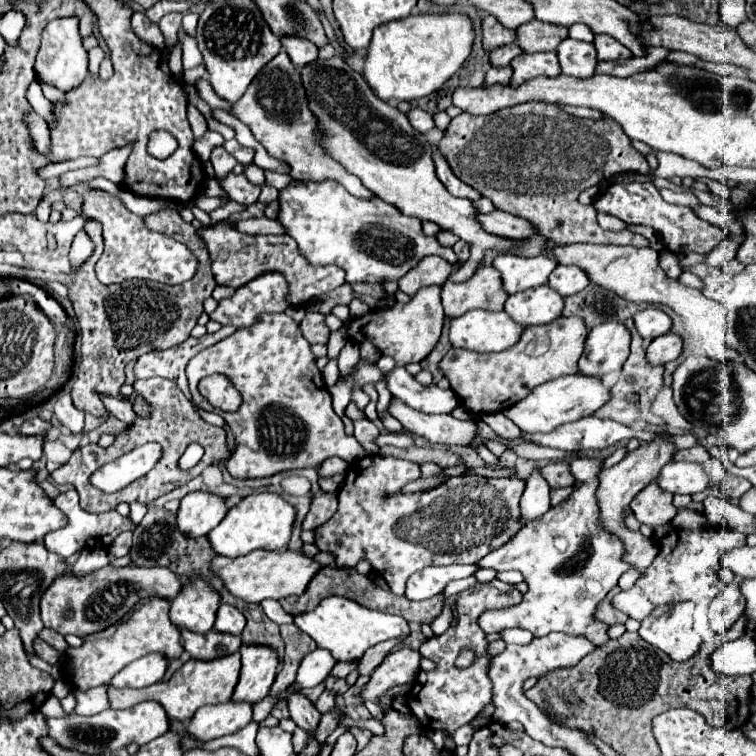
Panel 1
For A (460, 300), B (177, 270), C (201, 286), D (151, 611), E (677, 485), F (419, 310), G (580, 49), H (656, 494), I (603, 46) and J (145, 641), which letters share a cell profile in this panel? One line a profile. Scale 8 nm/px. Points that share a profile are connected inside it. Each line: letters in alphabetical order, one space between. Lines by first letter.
A
B
C
D J
E
F
G
H
I

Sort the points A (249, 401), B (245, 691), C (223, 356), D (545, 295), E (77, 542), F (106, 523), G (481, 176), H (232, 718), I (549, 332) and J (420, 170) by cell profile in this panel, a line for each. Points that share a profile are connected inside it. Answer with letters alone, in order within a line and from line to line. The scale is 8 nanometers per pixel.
A C
B
D
E F
G
H
I
J

